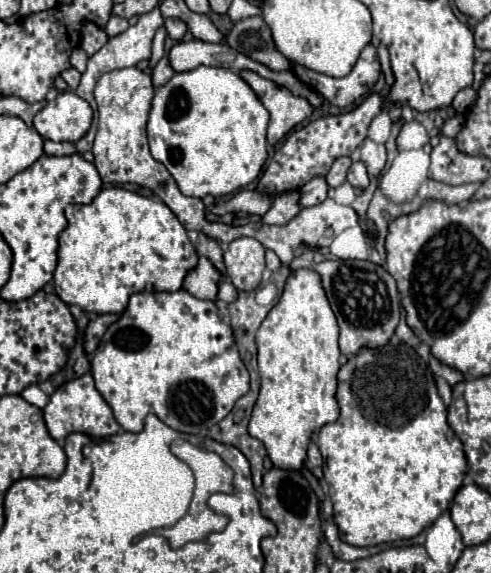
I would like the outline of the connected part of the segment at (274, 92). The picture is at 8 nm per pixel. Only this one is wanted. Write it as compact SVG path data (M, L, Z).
M242 70L240 76L252 86L252 90L260 98L260 102L270 112L270 124L268 124L268 142L270 144L276 144L294 126L302 124L306 118L312 116L314 108L310 106L310 102L306 102L306 98L294 96L284 86L278 86L250 70Z

